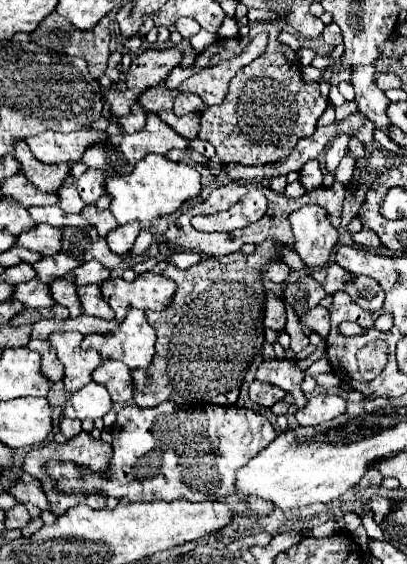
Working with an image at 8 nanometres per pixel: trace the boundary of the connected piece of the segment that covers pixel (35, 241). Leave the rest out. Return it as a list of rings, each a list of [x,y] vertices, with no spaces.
[[[39,225],[33,231],[25,231],[17,237],[17,245],[37,251],[41,255],[57,255],[61,253],[61,229],[53,225]]]

